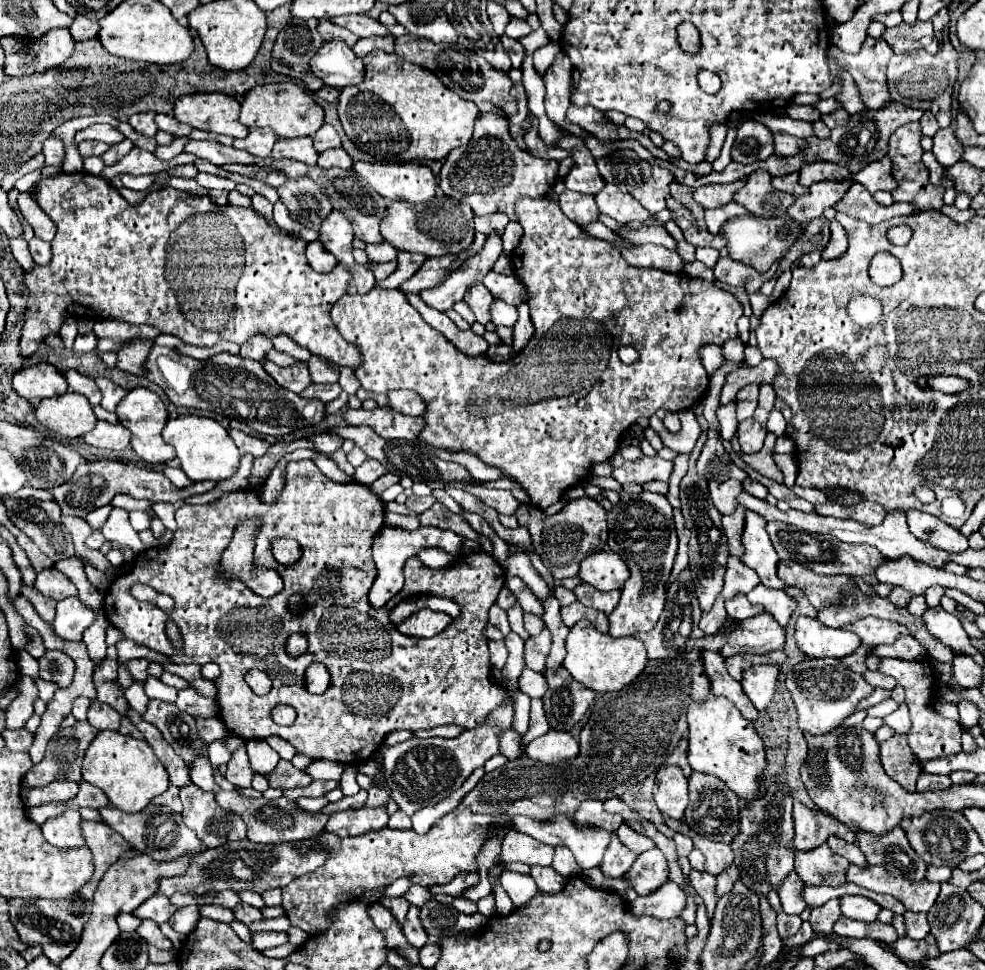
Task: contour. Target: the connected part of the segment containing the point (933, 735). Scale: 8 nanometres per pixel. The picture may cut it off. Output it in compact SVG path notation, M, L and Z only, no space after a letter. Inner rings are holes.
M881 658L877 670L881 674L893 676L897 680L897 684L903 686L907 692L907 706L909 706L909 714L911 714L911 722L913 722L913 726L907 734L907 742L909 742L909 748L915 754L915 758L919 758L919 762L927 762L933 758L947 758L947 756L959 754L963 750L961 748L961 726L959 726L959 722L939 716L933 708L935 670L933 670L929 660L911 662L911 660Z

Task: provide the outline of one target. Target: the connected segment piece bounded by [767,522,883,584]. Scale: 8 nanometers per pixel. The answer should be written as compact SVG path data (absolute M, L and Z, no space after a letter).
M767 522L767 532L779 558L795 560L817 574L847 574L847 576L859 576L863 580L869 580L869 584L877 584L873 570L879 566L883 556L879 556L879 550L875 550L873 546L843 544L833 536L827 538L823 534L811 534L807 530L799 530L783 522Z

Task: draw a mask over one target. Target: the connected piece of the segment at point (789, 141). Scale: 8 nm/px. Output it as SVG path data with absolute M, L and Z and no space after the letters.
M773 132L775 138L775 154L779 156L793 156L799 152L799 146L805 146L805 142L797 136L791 136L787 132Z

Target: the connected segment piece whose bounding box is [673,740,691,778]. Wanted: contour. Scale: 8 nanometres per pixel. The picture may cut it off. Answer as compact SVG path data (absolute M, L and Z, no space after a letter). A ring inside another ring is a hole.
M681 740L681 742L679 742L679 746L675 748L675 752L673 752L673 764L681 766L687 778L691 776L691 766L689 766L689 762L687 762L687 742L683 742L683 740Z

